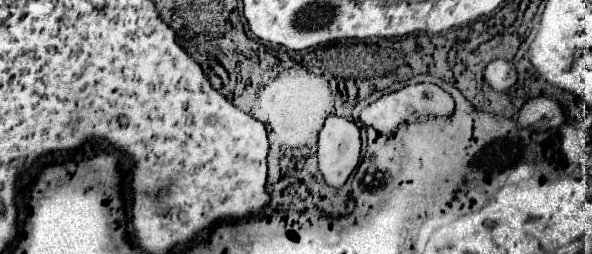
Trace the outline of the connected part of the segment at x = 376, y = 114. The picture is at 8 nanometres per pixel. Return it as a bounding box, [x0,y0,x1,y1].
[361,84,453,134]

